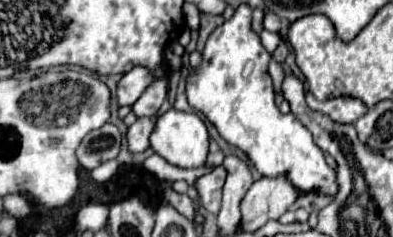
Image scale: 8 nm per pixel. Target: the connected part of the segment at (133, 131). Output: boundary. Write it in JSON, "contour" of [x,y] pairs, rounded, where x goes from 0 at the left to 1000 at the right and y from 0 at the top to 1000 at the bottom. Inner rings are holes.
{"contour":[[[359,494],[349,502],[328,553],[323,553],[323,595],[328,595],[328,629],[338,646],[369,637],[379,620],[379,570],[384,570],[384,494]]]}

